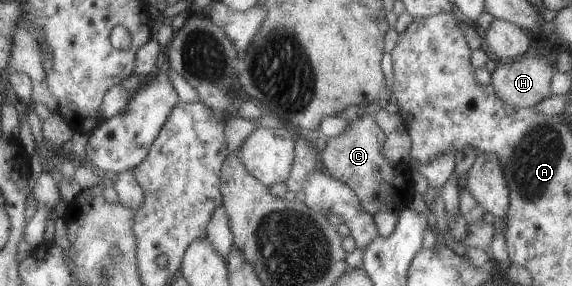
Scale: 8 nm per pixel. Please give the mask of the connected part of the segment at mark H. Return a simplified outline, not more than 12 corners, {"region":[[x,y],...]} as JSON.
{"region":[[498,62],[493,89],[513,107],[549,99],[555,66]]}

